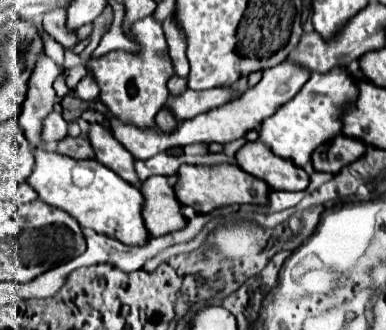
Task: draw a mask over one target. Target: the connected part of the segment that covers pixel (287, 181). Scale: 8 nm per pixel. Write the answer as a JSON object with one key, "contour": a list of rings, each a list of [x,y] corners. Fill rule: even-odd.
{"contour":[[[246,142],[236,152],[236,162],[244,172],[272,186],[272,190],[296,192],[306,190],[308,186],[308,174],[304,168],[296,166],[292,160],[276,156],[262,142]]]}

